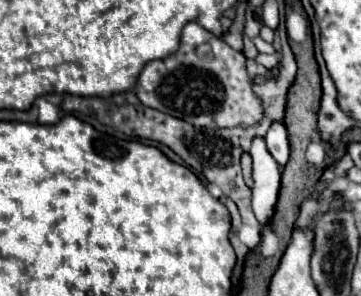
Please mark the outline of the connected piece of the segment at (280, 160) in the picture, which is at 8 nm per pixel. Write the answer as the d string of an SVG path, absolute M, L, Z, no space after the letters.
M272 124L270 132L266 134L266 148L272 154L272 158L276 160L276 164L286 164L288 162L288 154L290 154L290 144L288 144L288 132L284 124Z

